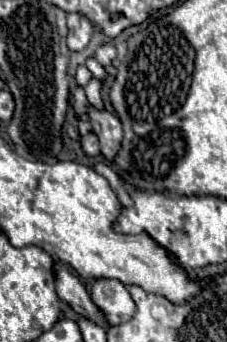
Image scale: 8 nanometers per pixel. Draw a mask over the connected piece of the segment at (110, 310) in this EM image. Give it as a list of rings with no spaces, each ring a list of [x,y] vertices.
[[[99,278],[93,284],[91,298],[107,316],[107,322],[113,326],[125,324],[135,314],[133,298],[129,296],[129,290],[119,280]]]

